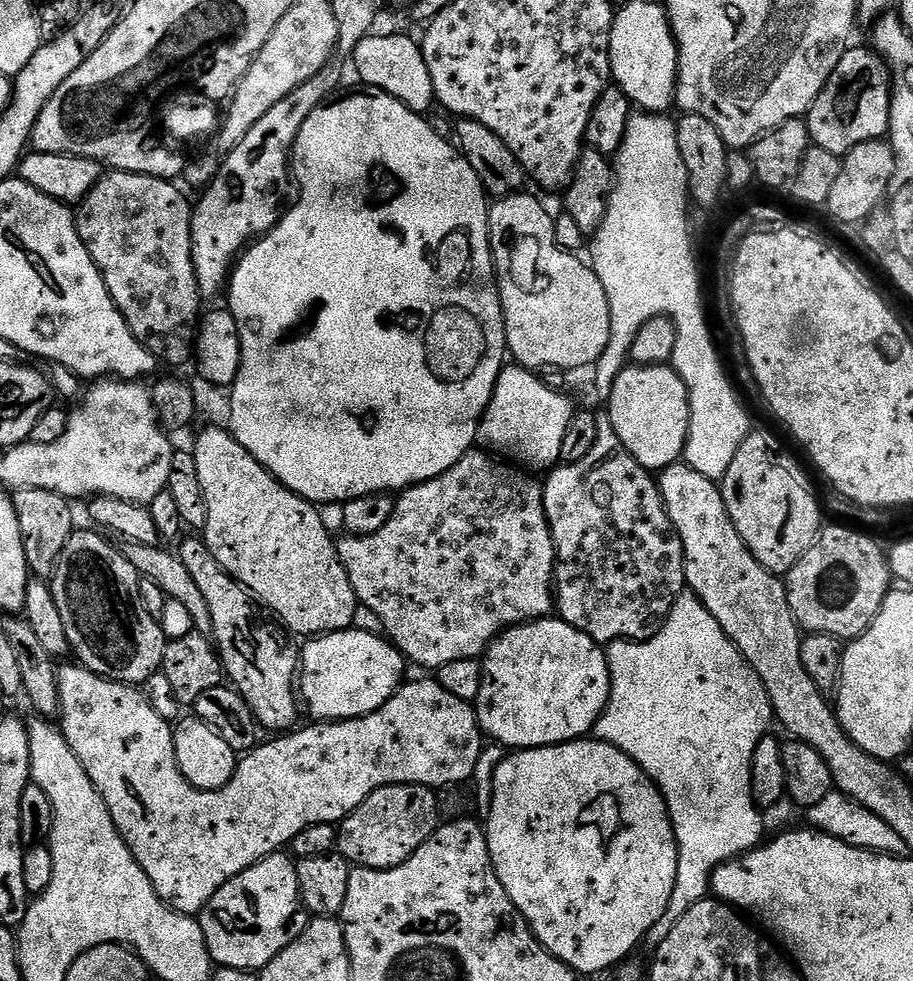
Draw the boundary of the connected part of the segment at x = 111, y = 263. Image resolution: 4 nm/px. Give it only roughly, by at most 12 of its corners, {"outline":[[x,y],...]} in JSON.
{"outline":[[114,170],[74,212],[134,338],[193,359],[193,205]]}

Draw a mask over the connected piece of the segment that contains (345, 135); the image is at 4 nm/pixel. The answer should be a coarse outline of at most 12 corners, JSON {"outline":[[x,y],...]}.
{"outline":[[356,86],[237,259],[231,434],[317,506],[473,451],[490,200]]}

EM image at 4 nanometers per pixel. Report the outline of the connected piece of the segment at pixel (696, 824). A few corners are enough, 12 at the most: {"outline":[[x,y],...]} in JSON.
{"outline":[[690,590],[615,640],[595,739],[653,780],[678,845],[666,942],[761,843],[764,684]]}

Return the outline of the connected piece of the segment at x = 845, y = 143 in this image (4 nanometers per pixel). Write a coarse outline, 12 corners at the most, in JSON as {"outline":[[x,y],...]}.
{"outline":[[852,46],[806,117],[841,158],[889,135],[893,85]]}

